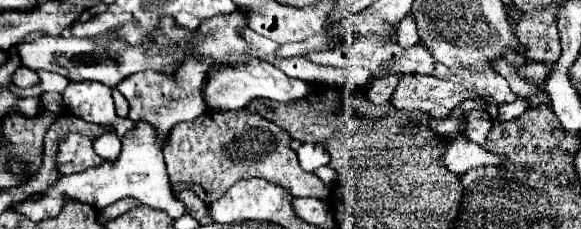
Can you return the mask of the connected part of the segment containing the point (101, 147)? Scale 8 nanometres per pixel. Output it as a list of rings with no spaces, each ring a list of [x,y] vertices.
[[[114,133],[103,134],[95,140],[94,150],[103,160],[116,160],[121,152],[121,142]]]

